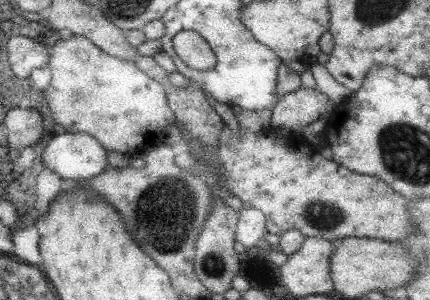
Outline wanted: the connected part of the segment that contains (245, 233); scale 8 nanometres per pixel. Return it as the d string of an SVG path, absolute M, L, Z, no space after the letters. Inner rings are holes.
M244 207L239 210L239 221L235 230L235 241L245 248L256 248L267 232L265 214L257 208Z

